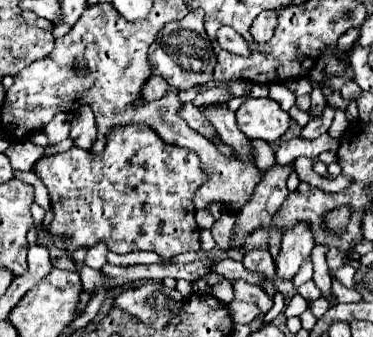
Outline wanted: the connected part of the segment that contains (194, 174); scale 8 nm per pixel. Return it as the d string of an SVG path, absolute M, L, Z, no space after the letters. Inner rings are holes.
M146 125L114 127L102 153L74 147L60 155L42 157L34 165L34 173L46 185L52 201L52 233L66 235L70 239L68 253L78 247L92 247L100 239L106 241L114 253L154 251L164 259L170 259L176 253L200 249L200 227L194 221L192 195L208 181L208 173L202 169L202 161L194 151L164 143Z

